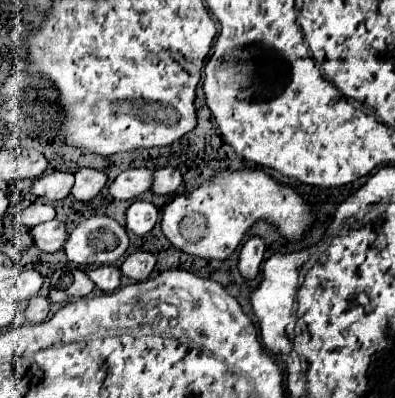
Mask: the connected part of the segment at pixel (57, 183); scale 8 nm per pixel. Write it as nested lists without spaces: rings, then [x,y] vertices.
[[[47,172],[41,178],[37,178],[31,186],[31,192],[37,198],[45,200],[63,200],[69,196],[73,188],[73,174],[69,172]]]

